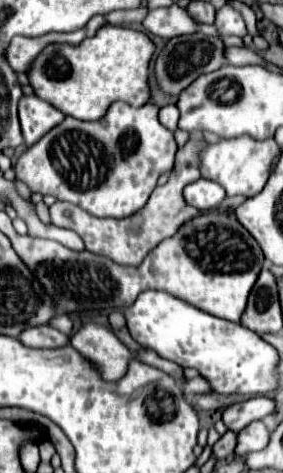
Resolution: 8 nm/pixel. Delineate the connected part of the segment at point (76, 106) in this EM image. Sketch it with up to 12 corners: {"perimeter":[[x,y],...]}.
{"perimeter":[[104,25],[78,45],[46,45],[34,95],[100,119],[150,99],[146,33]]}

